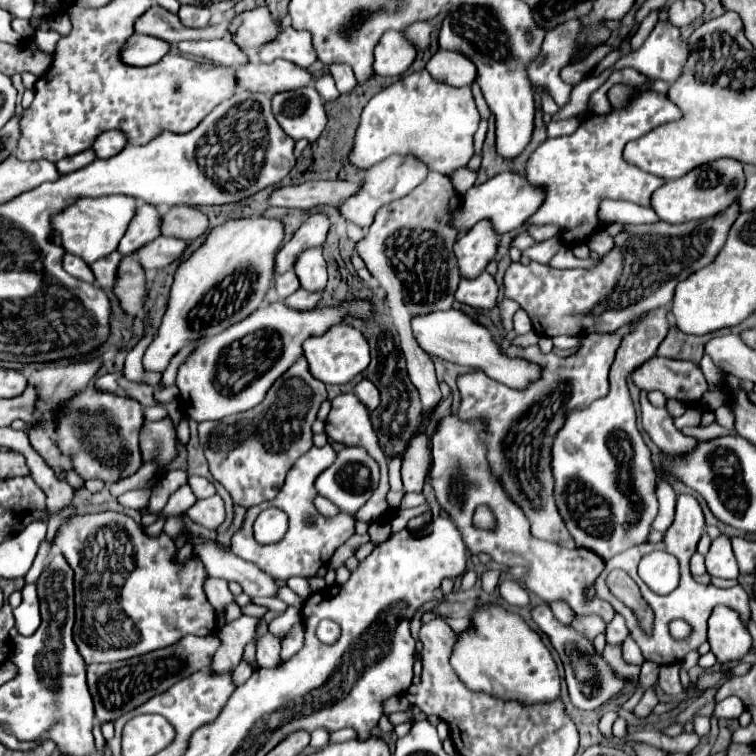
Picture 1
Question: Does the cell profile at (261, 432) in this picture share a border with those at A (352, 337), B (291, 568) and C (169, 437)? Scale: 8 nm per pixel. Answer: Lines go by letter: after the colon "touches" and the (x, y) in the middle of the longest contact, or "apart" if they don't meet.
A: touches (311, 373)
B: touches (284, 481)
C: apart

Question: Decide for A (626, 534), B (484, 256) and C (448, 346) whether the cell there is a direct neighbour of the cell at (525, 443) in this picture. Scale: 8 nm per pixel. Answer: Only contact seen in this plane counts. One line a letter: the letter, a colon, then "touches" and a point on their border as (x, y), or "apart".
A: touches (564, 425)
B: apart
C: touches (506, 383)

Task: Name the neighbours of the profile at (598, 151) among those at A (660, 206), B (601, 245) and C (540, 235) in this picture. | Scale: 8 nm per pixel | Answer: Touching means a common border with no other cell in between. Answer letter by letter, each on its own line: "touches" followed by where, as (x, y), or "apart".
A: touches (653, 192)
B: touches (593, 234)
C: touches (546, 224)

